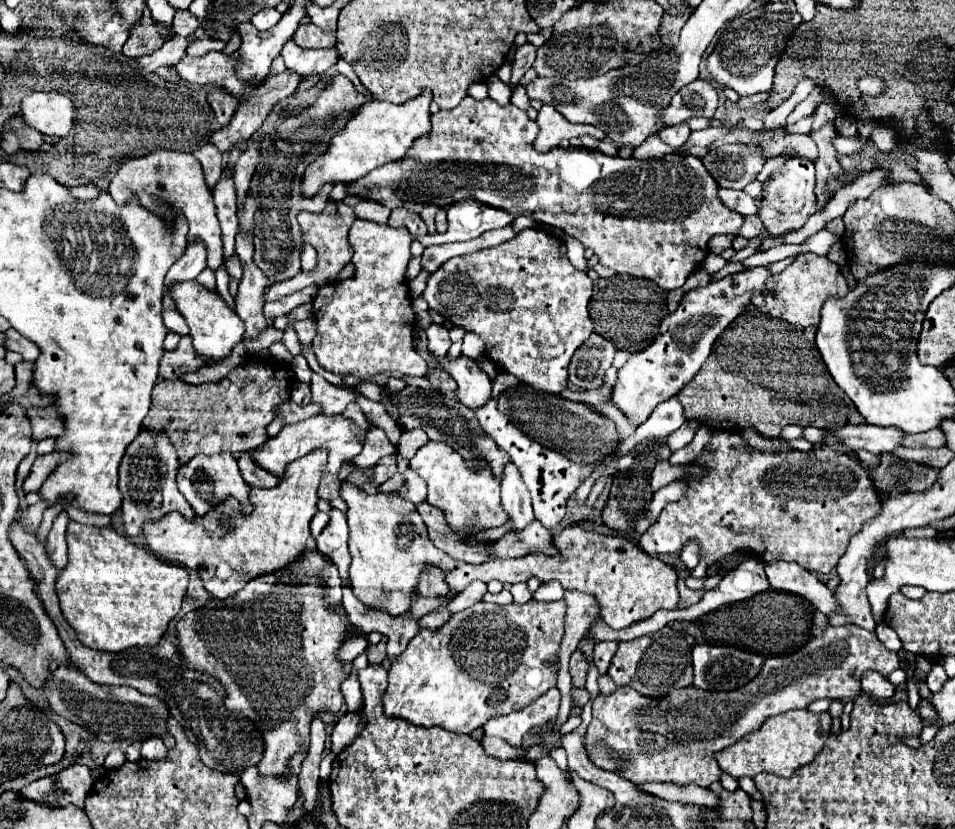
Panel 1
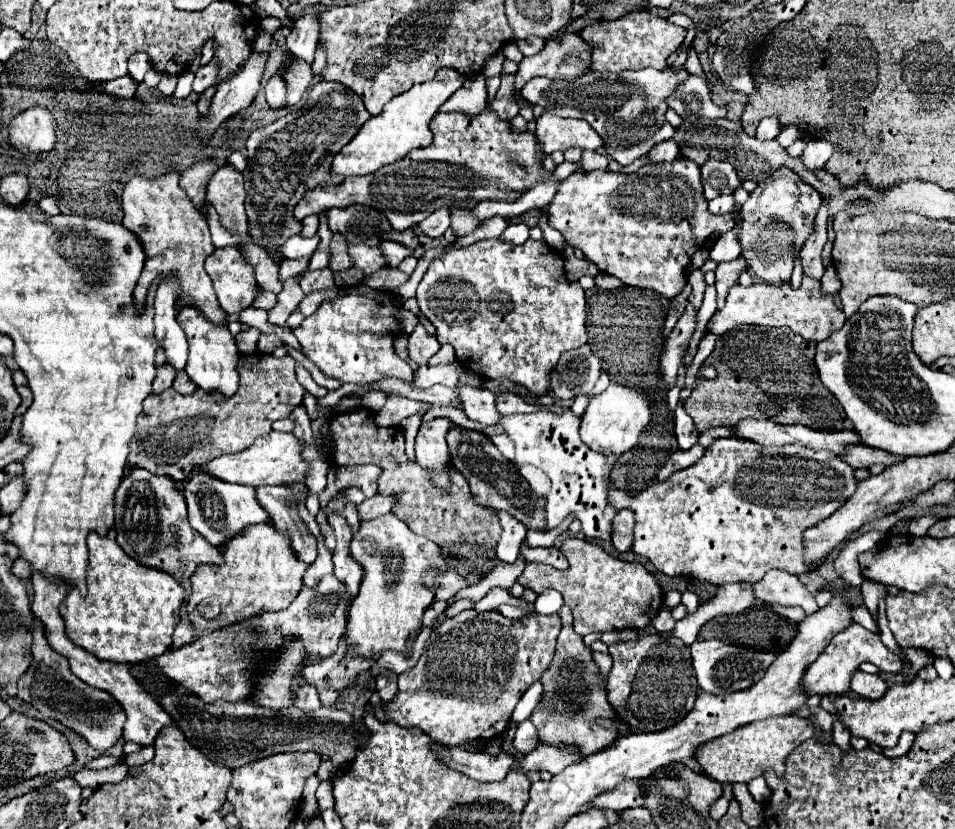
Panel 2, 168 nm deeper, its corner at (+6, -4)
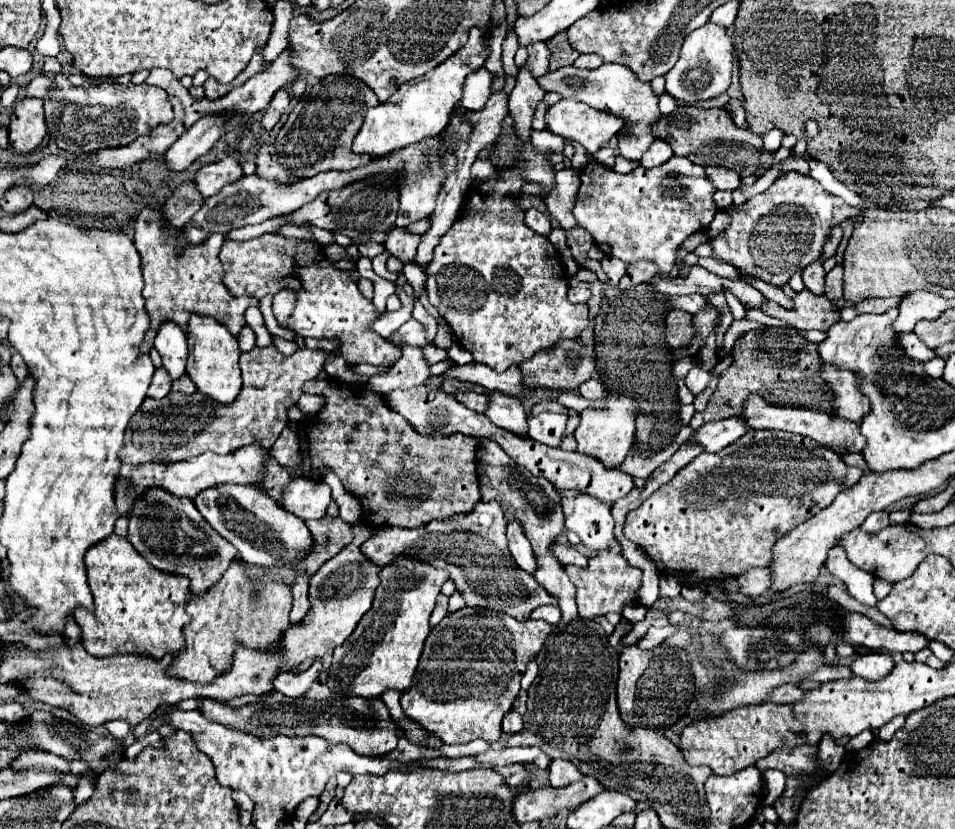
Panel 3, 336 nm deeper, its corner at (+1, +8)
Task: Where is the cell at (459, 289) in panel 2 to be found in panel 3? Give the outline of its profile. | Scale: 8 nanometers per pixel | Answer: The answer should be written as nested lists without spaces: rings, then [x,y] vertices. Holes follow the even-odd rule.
[[[501,170],[485,182],[475,182],[467,200],[467,214],[447,230],[435,248],[435,264],[427,266],[429,302],[447,320],[455,340],[473,354],[473,360],[497,372],[529,360],[529,356],[551,348],[557,340],[579,338],[589,326],[589,308],[583,302],[571,304],[567,300],[569,284],[559,250],[547,236],[537,236],[537,232],[525,228],[523,212],[515,208],[517,194],[521,194],[521,180],[511,176],[509,170]]]

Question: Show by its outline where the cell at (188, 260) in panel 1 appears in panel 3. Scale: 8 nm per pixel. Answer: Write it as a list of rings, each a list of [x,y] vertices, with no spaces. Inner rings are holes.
[[[167,320],[155,336],[155,348],[163,358],[163,364],[173,380],[185,372],[187,362],[187,334],[179,324]]]

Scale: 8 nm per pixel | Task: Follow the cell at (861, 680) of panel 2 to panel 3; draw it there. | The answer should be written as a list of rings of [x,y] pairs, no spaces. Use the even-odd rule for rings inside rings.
[[[869,652],[859,656],[853,664],[851,670],[855,676],[865,678],[865,680],[881,680],[893,670],[893,658],[887,652]]]

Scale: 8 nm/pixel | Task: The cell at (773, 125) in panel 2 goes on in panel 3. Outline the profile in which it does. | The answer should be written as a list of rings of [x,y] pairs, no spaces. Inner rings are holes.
[[[773,128],[769,130],[765,136],[763,136],[763,144],[765,144],[765,150],[777,150],[781,146],[781,138],[783,138],[783,132],[779,128]]]

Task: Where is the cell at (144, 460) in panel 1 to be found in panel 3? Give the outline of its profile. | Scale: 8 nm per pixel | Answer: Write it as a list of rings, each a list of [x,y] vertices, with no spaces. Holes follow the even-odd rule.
[[[149,488],[145,496],[133,498],[127,538],[133,548],[157,570],[187,576],[191,580],[193,594],[209,590],[237,556],[237,550],[225,538],[213,532],[209,524],[205,524],[205,518],[197,512],[191,500],[169,496],[169,492],[163,488]]]

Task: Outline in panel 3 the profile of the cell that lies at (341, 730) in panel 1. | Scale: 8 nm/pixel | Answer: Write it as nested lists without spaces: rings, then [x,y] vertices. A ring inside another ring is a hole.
[[[461,608],[447,614],[427,636],[425,648],[413,676],[413,688],[401,694],[401,706],[407,718],[415,720],[421,728],[439,736],[445,744],[467,744],[475,738],[497,742],[501,736],[501,720],[511,712],[513,700],[519,694],[519,682],[525,668],[541,652],[545,638],[553,632],[553,624],[545,620],[513,620],[503,612],[487,608]]]

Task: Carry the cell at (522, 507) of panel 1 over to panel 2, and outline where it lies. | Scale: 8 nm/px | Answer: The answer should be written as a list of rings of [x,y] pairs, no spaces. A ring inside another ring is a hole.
[[[498,512],[502,522],[502,536],[496,546],[496,554],[502,562],[514,562],[520,556],[520,546],[526,538],[526,528],[516,518],[510,518],[506,512]]]

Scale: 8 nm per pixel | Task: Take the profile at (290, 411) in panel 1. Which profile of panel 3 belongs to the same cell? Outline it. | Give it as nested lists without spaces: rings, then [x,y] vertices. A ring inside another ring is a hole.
[[[403,346],[401,348],[401,358],[383,374],[375,374],[367,378],[369,388],[373,388],[373,392],[389,396],[389,392],[397,390],[397,388],[417,388],[423,386],[425,380],[431,376],[429,372],[431,364],[427,364],[421,348],[413,348],[413,346]]]

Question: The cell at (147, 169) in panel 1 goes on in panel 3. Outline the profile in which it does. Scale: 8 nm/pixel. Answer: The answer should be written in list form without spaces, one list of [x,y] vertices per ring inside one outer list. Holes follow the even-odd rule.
[[[145,206],[137,220],[135,220],[135,248],[141,254],[141,270],[143,270],[143,298],[145,298],[145,310],[149,312],[151,326],[147,332],[147,340],[143,344],[143,352],[149,352],[153,346],[155,332],[161,322],[173,320],[181,328],[187,326],[189,316],[205,314],[221,322],[229,328],[231,334],[239,334],[245,326],[243,312],[249,306],[255,306],[257,300],[249,298],[233,298],[231,292],[227,292],[223,280],[223,268],[219,264],[219,250],[225,240],[223,234],[213,234],[201,244],[187,244],[179,252],[179,238],[185,238],[183,230],[175,230],[161,222],[161,206]]]

